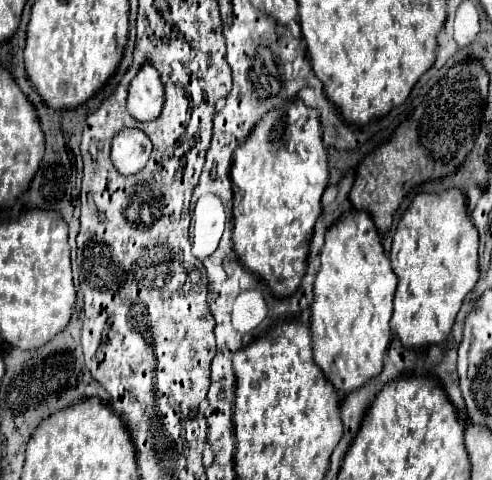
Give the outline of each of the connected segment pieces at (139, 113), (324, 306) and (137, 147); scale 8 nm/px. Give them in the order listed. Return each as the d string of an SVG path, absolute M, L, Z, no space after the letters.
M145 64L129 84L127 110L135 120L147 122L159 116L163 106L163 84L153 66Z
M351 210L327 230L319 258L321 268L313 284L311 304L313 358L327 380L341 394L347 394L383 368L383 356L393 338L389 320L397 276L371 216L361 210Z
M123 128L111 142L111 162L119 174L139 172L151 156L151 140L139 128Z

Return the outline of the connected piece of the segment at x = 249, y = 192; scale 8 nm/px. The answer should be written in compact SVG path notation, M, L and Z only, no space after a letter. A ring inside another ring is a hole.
M293 100L293 102L287 102L285 106L281 108L273 108L271 112L267 112L267 116L253 128L253 132L249 134L249 138L235 150L233 154L233 164L231 164L231 182L233 182L233 248L239 256L239 260L243 262L243 266L261 276L269 288L273 290L275 296L289 296L293 294L299 284L301 284L301 278L305 274L305 262L307 262L307 252L309 252L309 240L313 236L313 226L315 226L315 220L319 218L321 214L321 194L323 190L327 188L327 182L329 182L329 168L327 168L327 150L323 146L323 140L321 140L321 124L319 124L319 114L315 108L311 106L305 106L301 100Z

